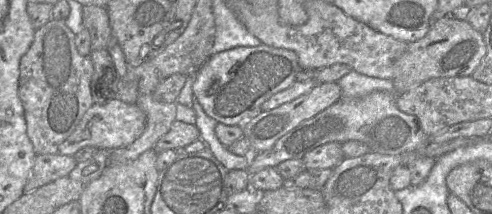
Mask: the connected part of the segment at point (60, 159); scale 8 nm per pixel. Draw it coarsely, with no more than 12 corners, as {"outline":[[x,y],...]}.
{"outline":[[35,156],[23,188],[29,194],[69,176],[78,162],[73,156]]}

